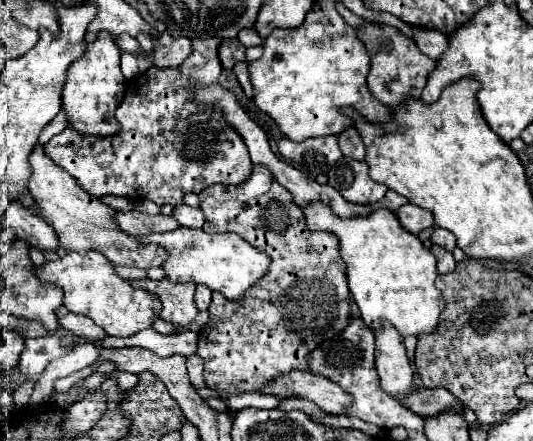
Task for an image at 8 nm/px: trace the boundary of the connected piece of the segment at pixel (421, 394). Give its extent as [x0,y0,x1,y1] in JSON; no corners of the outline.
[403,387,463,417]

